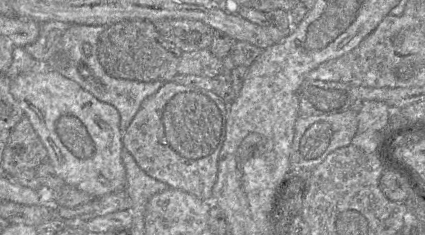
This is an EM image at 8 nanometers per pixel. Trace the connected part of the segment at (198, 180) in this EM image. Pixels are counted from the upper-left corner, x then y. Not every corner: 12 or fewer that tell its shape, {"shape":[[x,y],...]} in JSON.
{"shape":[[166,82],[123,146],[149,176],[212,202],[227,105]]}

